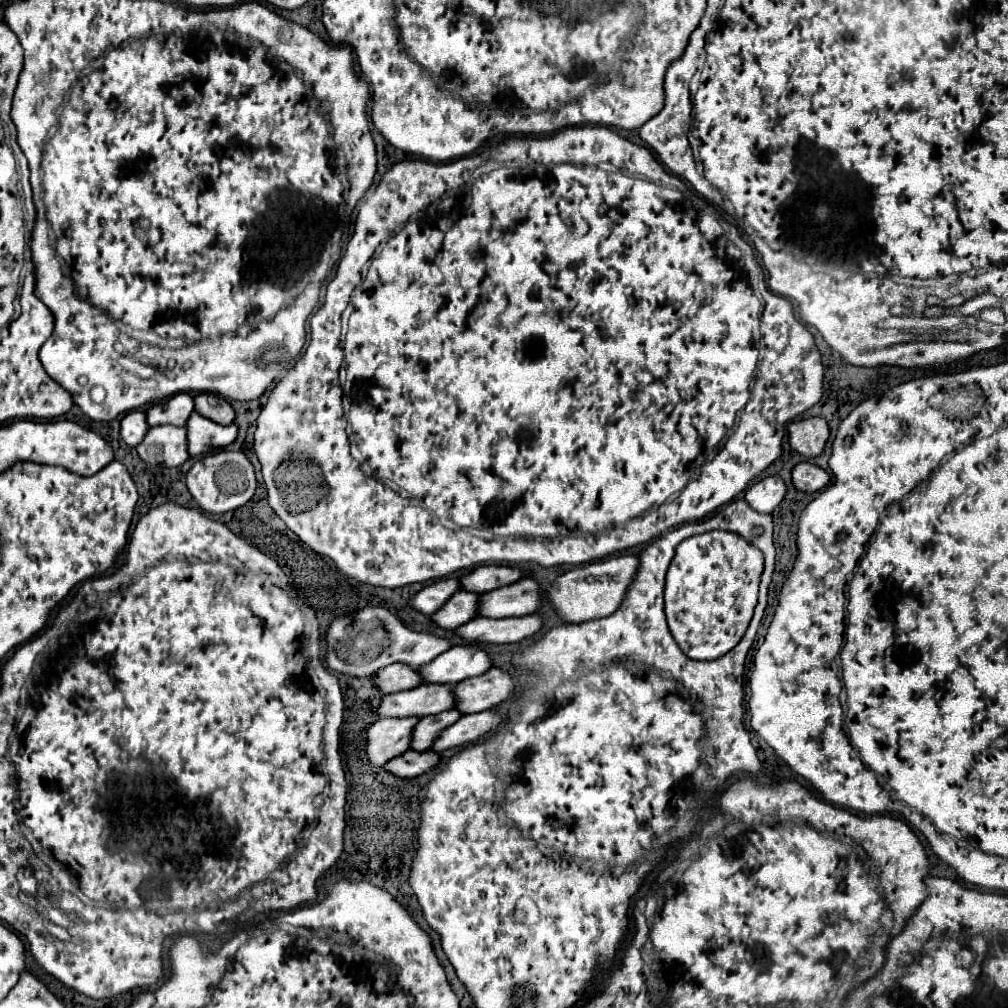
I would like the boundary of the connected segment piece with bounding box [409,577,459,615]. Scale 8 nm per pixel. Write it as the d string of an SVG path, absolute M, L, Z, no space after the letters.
M453 577L441 579L441 581L435 581L435 583L423 587L419 593L415 593L409 599L409 605L411 605L411 609L415 609L419 613L429 615L429 613L435 613L457 591L459 591L457 579L453 579Z

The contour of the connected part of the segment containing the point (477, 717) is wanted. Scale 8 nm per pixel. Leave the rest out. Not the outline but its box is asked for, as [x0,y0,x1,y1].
[431,711,503,753]

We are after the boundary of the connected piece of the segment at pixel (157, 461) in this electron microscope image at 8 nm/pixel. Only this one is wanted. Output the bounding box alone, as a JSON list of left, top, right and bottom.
[137,425,189,467]

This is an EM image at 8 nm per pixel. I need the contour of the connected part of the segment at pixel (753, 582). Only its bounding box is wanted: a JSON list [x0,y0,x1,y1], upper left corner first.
[665,531,763,661]

